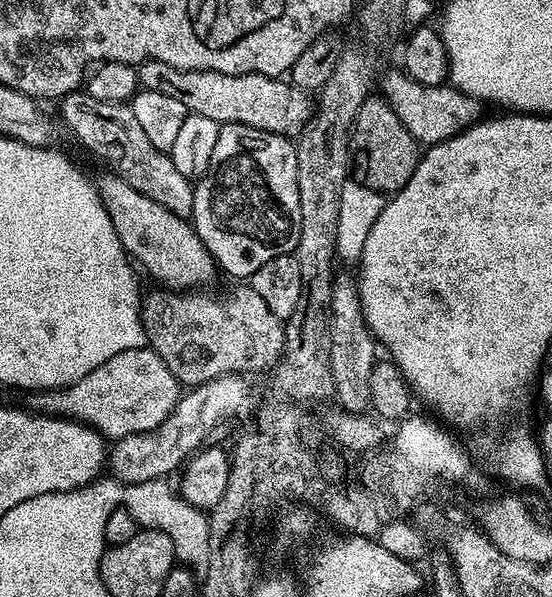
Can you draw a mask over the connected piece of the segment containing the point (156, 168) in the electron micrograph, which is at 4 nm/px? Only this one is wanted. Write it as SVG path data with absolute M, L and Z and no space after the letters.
M85 91L71 92L64 95L60 100L61 115L69 127L70 131L77 137L78 141L93 154L97 155L108 165L106 167L112 174L121 177L123 181L131 188L139 193L145 193L145 197L149 197L153 201L157 201L157 205L165 205L165 209L169 209L169 213L177 213L181 217L190 216L190 211L197 207L197 191L193 188L192 180L187 179L177 169L177 165L173 165L170 154L166 151L158 151L153 145L153 141L149 141L149 137L145 137L145 129L138 124L137 117L134 116L131 107L124 103L113 103L99 101L89 95Z

